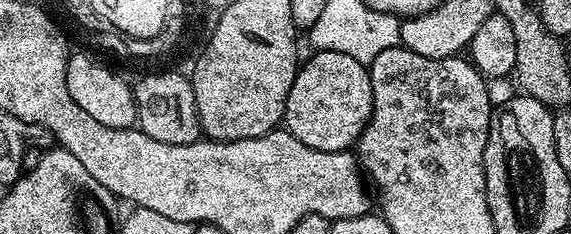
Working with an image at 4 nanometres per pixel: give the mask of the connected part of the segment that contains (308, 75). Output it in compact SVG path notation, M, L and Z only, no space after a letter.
M314 50L311 55L298 66L291 93L287 93L284 130L311 149L349 151L373 112L371 77L367 67L347 53Z

